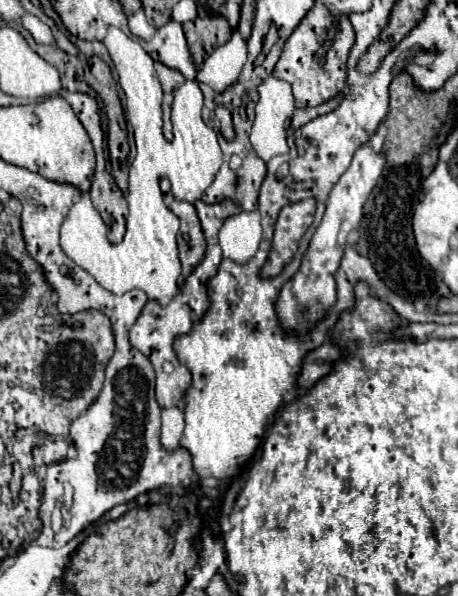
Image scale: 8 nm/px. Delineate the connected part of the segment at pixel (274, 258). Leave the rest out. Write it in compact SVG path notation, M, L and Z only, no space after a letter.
M306 199L282 209L276 221L276 231L268 261L262 267L264 277L276 277L282 271L282 267L292 259L294 251L298 249L300 237L312 223L314 209L316 209L314 199Z

